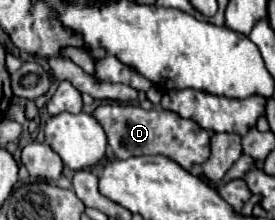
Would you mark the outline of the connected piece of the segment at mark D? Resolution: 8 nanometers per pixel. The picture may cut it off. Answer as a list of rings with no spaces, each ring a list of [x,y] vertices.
[[[105,104],[99,106],[93,112],[93,116],[103,126],[107,134],[107,142],[119,160],[127,160],[131,156],[161,154],[189,170],[193,164],[203,164],[211,154],[211,132],[203,130],[193,120],[181,118],[171,110],[163,110],[163,108],[143,110],[137,104],[127,104],[127,106]]]

